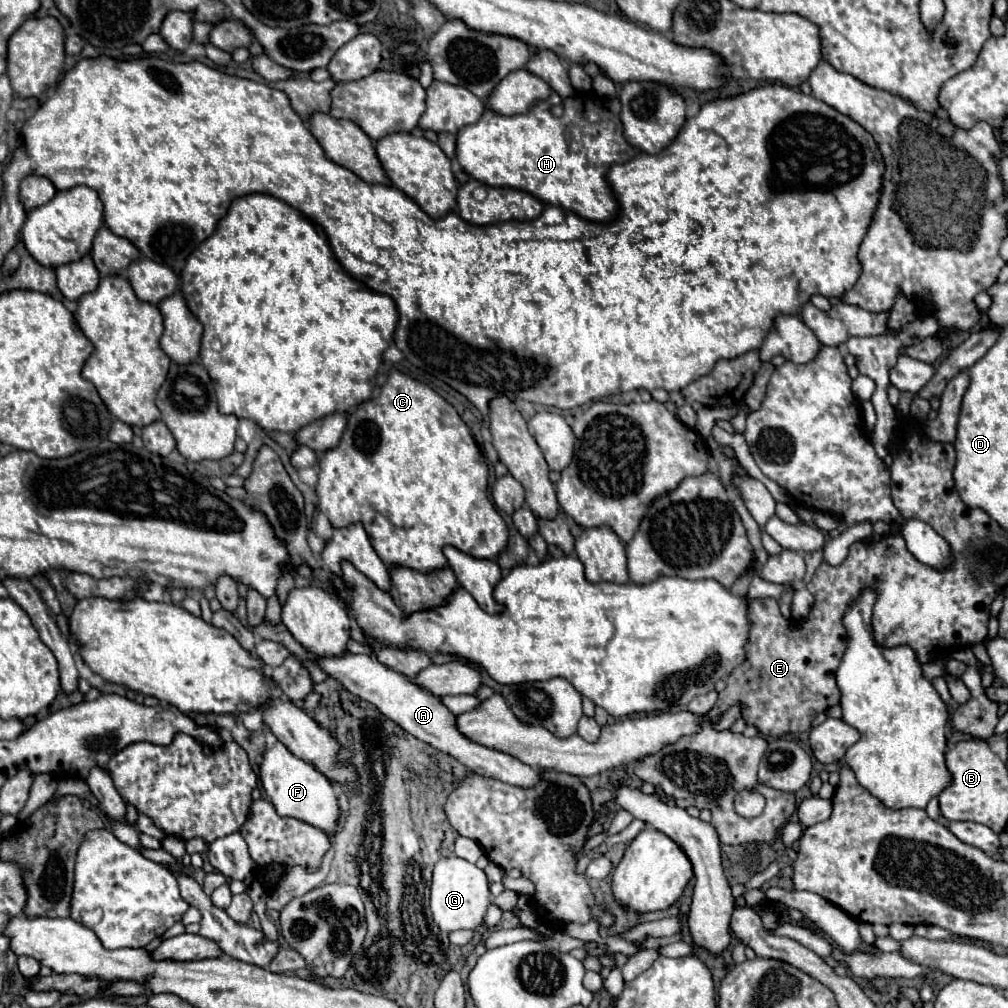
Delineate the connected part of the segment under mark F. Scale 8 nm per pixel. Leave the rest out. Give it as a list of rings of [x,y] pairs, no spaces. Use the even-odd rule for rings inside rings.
[[[275,743],[273,747],[267,747],[263,751],[259,779],[261,779],[265,795],[275,805],[279,815],[297,817],[297,819],[307,821],[327,833],[339,831],[339,823],[337,823],[339,805],[337,805],[335,787],[313,765],[307,765],[305,761],[299,761],[293,753],[289,753],[289,749],[283,743]]]

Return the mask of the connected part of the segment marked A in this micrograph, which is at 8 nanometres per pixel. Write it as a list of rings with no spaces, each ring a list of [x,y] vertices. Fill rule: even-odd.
[[[261,621],[259,625],[251,627],[253,635],[257,635],[259,639],[269,639],[269,641],[277,641],[281,645],[285,645],[289,649],[289,653],[293,657],[297,657],[299,661],[313,661],[319,665],[319,669],[339,681],[349,693],[373,703],[385,717],[389,717],[391,721],[395,721],[401,729],[405,729],[407,733],[411,733],[413,737],[429,743],[431,747],[453,755],[457,761],[461,761],[469,771],[491,777],[491,779],[499,779],[503,783],[509,785],[519,785],[519,787],[531,787],[535,785],[535,781],[539,779],[539,771],[531,769],[529,765],[523,765],[521,761],[515,761],[515,757],[507,757],[507,753],[499,753],[495,749],[489,749],[485,745],[479,745],[475,741],[469,741],[457,727],[457,717],[455,713],[451,713],[441,697],[433,695],[431,691],[427,691],[425,687],[413,683],[407,675],[385,667],[383,663],[375,661],[371,655],[363,653],[363,655],[353,655],[349,651],[341,653],[341,655],[327,655],[327,657],[319,657],[311,651],[307,651],[301,643],[295,641],[295,637],[287,631],[287,627],[283,623],[279,625],[271,625],[269,621]]]

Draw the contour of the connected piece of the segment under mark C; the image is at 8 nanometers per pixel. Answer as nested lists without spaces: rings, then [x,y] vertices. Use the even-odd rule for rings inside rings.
[[[393,369],[387,377],[387,383],[381,387],[381,393],[377,399],[371,399],[363,405],[359,405],[355,409],[355,413],[349,415],[349,423],[347,423],[347,429],[339,441],[339,445],[335,449],[329,449],[327,453],[323,453],[323,457],[319,459],[317,463],[317,469],[319,469],[319,485],[317,485],[317,499],[319,499],[319,509],[321,513],[327,515],[329,523],[335,527],[335,529],[341,529],[341,527],[349,527],[353,523],[361,523],[363,529],[367,531],[367,535],[371,537],[371,545],[375,547],[375,551],[379,553],[381,561],[387,565],[387,567],[395,567],[395,565],[403,565],[403,567],[409,567],[409,569],[415,569],[415,571],[421,571],[421,573],[433,573],[435,569],[443,569],[447,565],[447,559],[443,555],[443,547],[445,545],[451,545],[475,559],[497,559],[499,553],[507,547],[507,541],[509,541],[509,531],[507,531],[507,525],[503,521],[503,517],[497,513],[495,505],[490,501],[489,495],[487,495],[487,463],[485,463],[485,457],[482,452],[479,451],[469,427],[463,423],[463,419],[459,417],[459,413],[443,399],[439,397],[431,387],[415,381],[413,377]]]

